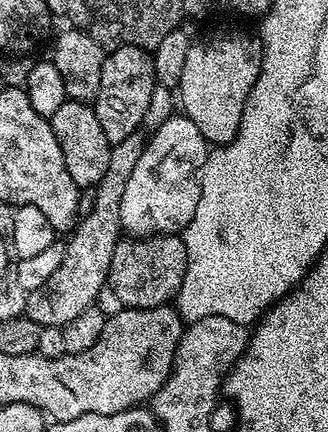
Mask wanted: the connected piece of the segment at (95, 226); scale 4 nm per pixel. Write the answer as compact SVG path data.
M140 132L130 134L130 138L122 138L122 142L113 144L110 150L110 162L106 165L106 174L96 184L97 198L95 199L94 210L90 214L79 217L78 223L71 229L70 235L64 244L64 257L62 264L38 286L38 290L27 293L24 301L23 315L28 316L41 328L58 327L63 328L82 315L83 312L89 311L93 306L92 303L100 296L100 291L105 291L108 282L108 271L110 270L110 258L114 258L114 246L122 238L122 229L120 227L120 215L122 214L122 194L126 190L126 182L130 182L130 173L134 171L134 166L138 166L138 158L142 158L146 140Z

